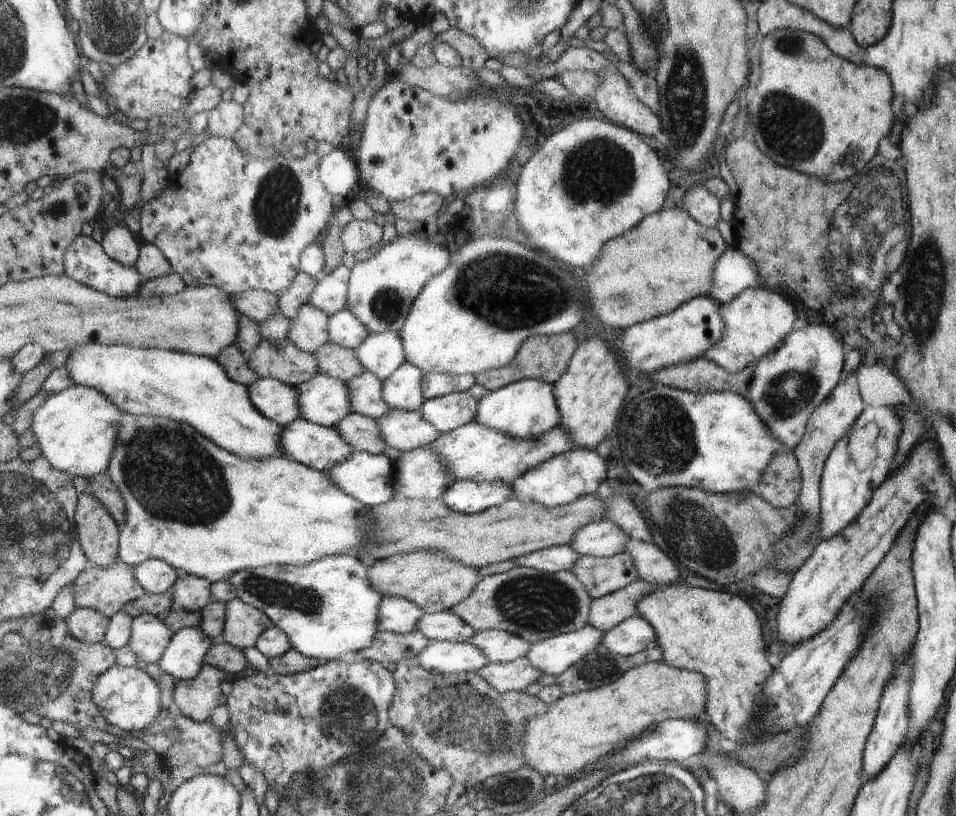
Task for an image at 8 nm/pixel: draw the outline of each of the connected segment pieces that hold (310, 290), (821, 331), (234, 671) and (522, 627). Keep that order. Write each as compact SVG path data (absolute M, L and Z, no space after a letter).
M300 271L290 288L277 294L278 310L282 316L286 316L290 321L295 319L300 307L311 302L318 283L319 280L316 277L308 276Z
M810 324L788 334L776 350L750 366L753 368L752 380L744 398L755 406L756 412L771 429L772 436L782 440L787 449L793 452L807 435L810 414L840 382L842 366L845 364L842 344L834 338L832 328L824 324Z
M225 640L218 641L211 652L208 652L207 665L224 670L230 677L243 676L250 672L244 650L234 647Z
M518 566L504 573L489 575L462 603L451 609L475 631L506 630L530 643L575 632L591 620L593 599L574 572L541 572Z

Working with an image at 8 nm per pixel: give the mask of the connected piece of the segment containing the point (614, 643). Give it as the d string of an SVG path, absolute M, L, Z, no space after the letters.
M644 616L626 618L618 626L605 633L604 648L613 654L628 657L638 655L657 644L657 633Z

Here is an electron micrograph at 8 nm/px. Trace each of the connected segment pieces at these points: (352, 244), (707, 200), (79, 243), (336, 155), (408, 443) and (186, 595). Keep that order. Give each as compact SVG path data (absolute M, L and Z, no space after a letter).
M352 220L344 230L342 230L342 244L346 253L352 254L362 252L376 246L382 241L383 226L373 221Z
M704 186L692 187L683 200L683 211L690 214L703 228L717 228L720 216L720 204Z
M81 235L72 247L68 248L66 262L68 276L81 284L107 293L110 297L138 297L144 290L146 280L137 266L127 266L118 260L113 260L103 244L94 240L91 235Z
M345 147L335 148L323 157L320 177L331 196L344 196L359 178L358 162Z
M390 409L378 422L380 436L388 447L396 448L400 452L431 448L441 435L439 429L424 417L422 410Z
M182 573L173 592L176 603L182 604L188 612L204 611L214 601L213 583L208 578Z

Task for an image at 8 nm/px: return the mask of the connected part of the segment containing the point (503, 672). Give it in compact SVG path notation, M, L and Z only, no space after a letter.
M518 658L508 663L490 663L476 674L494 685L499 692L523 691L544 676L544 672L528 658Z

